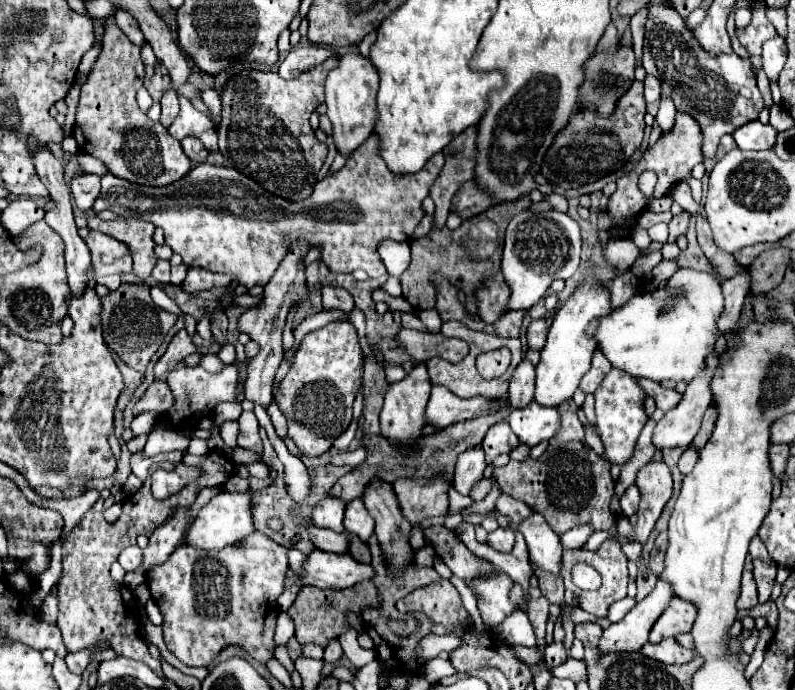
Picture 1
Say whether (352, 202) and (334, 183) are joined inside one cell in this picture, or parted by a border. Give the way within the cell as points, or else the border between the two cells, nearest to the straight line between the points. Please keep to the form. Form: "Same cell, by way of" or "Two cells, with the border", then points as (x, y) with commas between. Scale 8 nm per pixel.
Same cell, by way of (348, 190)

